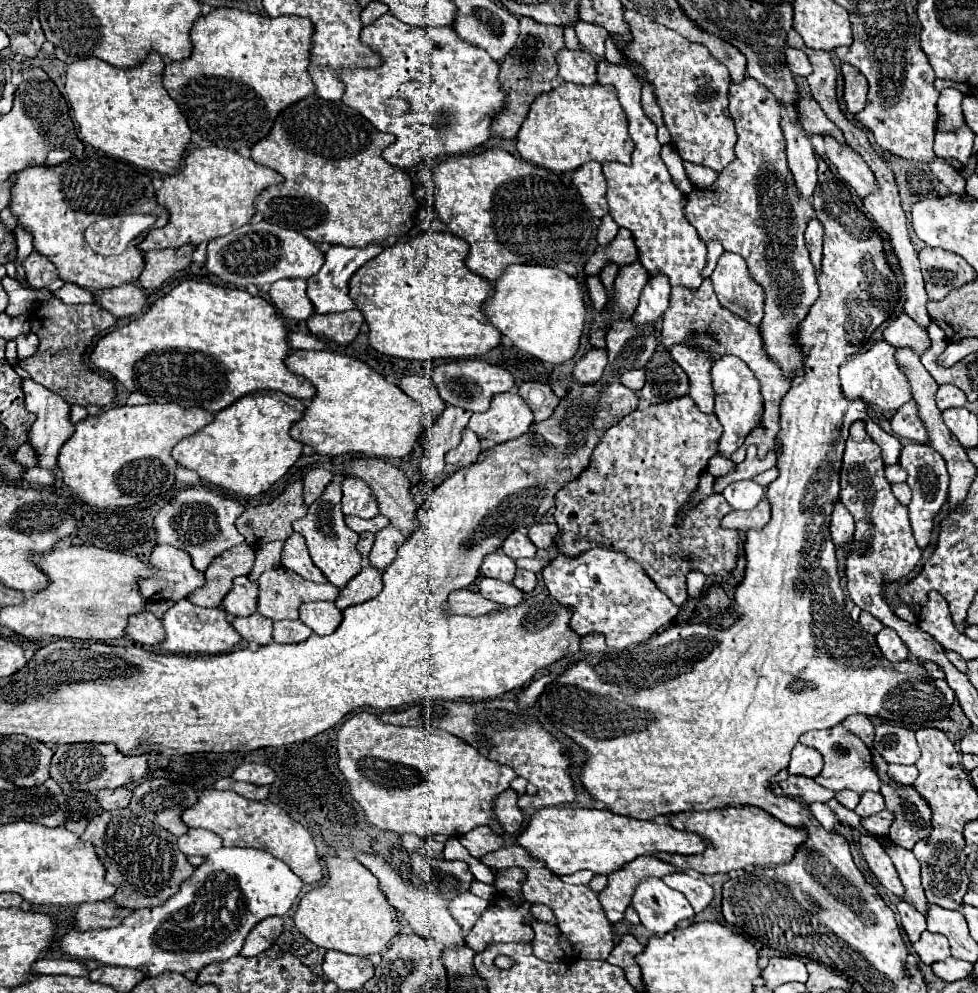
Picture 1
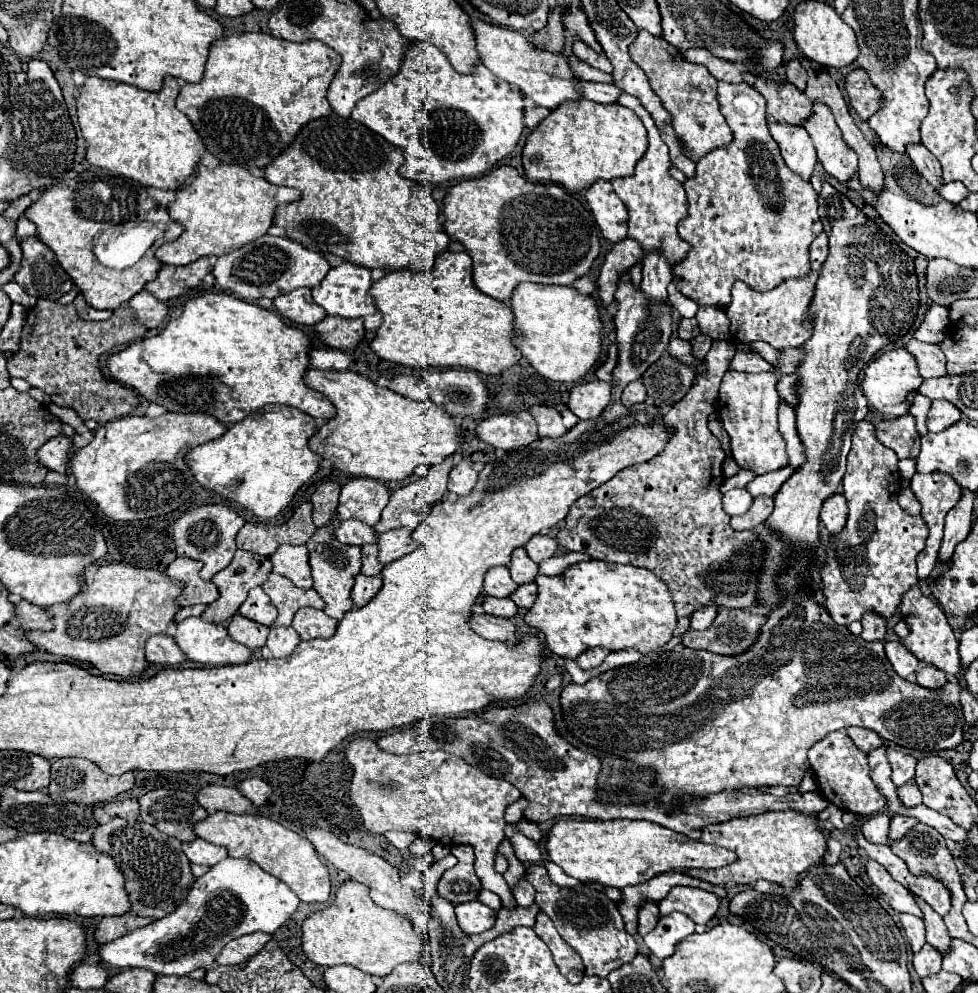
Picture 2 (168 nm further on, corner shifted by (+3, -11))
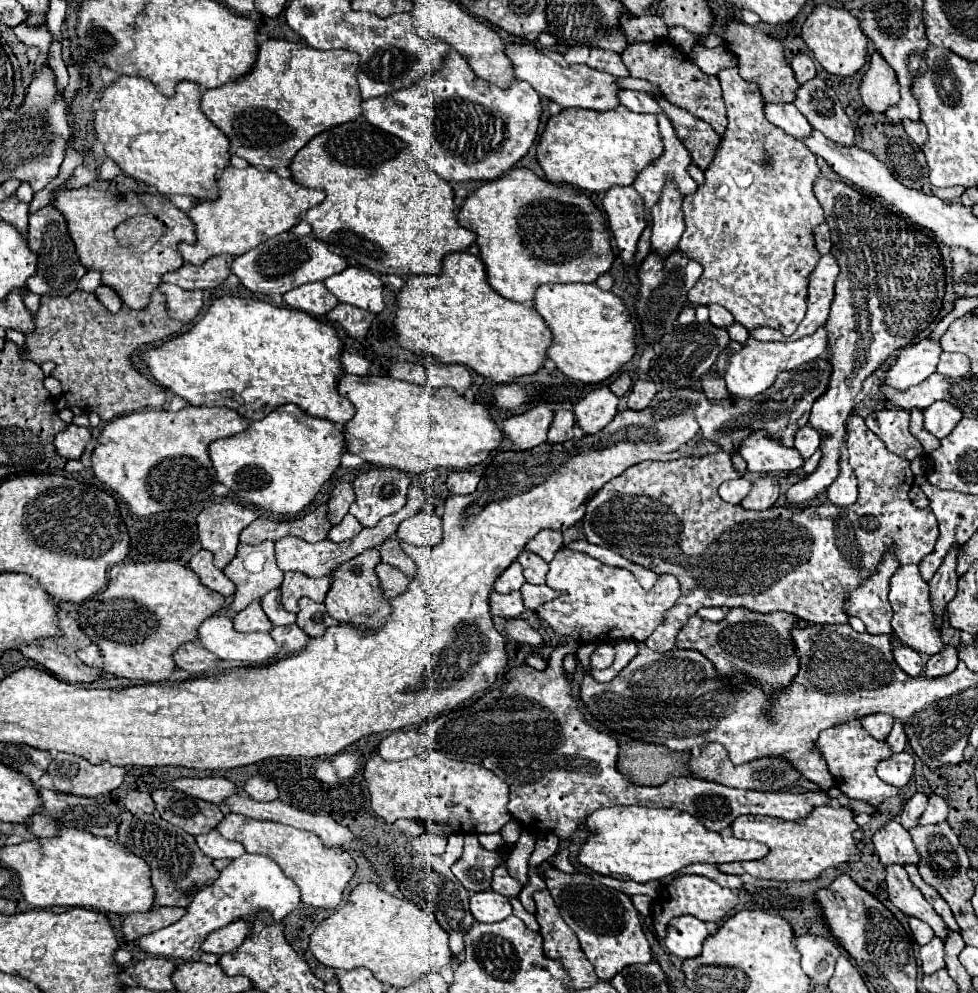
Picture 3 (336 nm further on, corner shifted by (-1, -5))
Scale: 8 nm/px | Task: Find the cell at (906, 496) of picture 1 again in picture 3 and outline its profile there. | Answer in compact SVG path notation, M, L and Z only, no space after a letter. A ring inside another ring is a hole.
M914 483L912 489L910 489L910 501L916 505L916 507L928 507L930 505L930 499L924 495L924 491L920 491L920 487Z

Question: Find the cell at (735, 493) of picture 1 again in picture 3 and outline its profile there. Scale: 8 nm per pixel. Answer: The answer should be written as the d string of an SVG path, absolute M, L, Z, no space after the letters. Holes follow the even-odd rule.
M738 477L734 481L726 481L720 485L720 497L726 501L726 503L734 503L738 505L752 489L752 483L746 481L744 477Z

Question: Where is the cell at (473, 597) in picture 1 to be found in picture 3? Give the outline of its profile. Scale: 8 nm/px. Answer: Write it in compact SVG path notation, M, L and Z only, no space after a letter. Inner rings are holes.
M516 617L516 619L504 619L504 633L512 635L512 639L528 645L540 645L542 635L528 625L528 621Z

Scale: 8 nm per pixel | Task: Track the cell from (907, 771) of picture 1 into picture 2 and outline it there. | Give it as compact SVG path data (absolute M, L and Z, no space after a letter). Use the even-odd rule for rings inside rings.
M908 783L908 785L898 789L898 799L906 807L916 807L916 805L922 803L922 793L920 793L920 789L914 783Z

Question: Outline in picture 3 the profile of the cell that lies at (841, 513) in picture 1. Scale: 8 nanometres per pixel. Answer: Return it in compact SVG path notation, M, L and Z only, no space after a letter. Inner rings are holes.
M840 461L840 475L834 479L834 483L828 487L828 501L838 507L850 507L858 499L858 483L854 477L854 471L850 469L848 461Z

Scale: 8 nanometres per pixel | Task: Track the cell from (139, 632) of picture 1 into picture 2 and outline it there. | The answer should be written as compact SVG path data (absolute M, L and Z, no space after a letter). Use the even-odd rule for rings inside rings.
M154 635L146 643L146 659L160 667L178 667L188 661L176 641L166 635Z

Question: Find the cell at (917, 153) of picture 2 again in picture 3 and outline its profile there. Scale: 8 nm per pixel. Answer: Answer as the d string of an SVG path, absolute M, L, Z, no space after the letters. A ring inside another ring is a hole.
M906 121L902 127L904 127L904 131L908 133L908 137L910 137L916 145L922 147L922 145L928 141L926 125L922 125L922 121L918 121L918 123L914 123L914 121Z

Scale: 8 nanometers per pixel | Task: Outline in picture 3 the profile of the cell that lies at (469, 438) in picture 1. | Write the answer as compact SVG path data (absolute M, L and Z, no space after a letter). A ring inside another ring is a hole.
M462 469L462 471L450 471L448 479L446 479L446 485L450 489L450 493L454 495L468 495L476 489L478 485L478 475L476 471L472 469Z

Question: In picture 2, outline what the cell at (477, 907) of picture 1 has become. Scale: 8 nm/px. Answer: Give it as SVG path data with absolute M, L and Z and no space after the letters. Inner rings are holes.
M478 899L456 905L458 923L460 923L462 931L464 933L470 933L470 935L472 933L484 933L484 931L488 931L494 925L496 915L498 915L498 911L486 907Z

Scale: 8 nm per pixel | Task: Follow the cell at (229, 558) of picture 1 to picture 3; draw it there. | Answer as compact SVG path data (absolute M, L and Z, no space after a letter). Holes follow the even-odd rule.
M266 541L260 545L238 545L238 553L232 563L224 569L224 575L236 585L236 593L230 611L238 613L254 599L260 599L282 583L282 571L276 565L274 543Z

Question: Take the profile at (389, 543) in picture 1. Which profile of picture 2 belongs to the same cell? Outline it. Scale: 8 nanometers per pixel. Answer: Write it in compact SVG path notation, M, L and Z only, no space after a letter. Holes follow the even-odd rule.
M394 529L394 531L386 531L378 537L378 547L380 547L380 555L378 555L380 563L388 565L390 561L412 553L418 545L412 539L412 531Z

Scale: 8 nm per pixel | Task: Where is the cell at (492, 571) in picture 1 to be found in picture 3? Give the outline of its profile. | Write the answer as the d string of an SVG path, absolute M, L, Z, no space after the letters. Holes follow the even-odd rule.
M514 561L494 583L494 591L498 593L512 593L518 591L524 585L524 575L522 575L522 567L518 561Z

